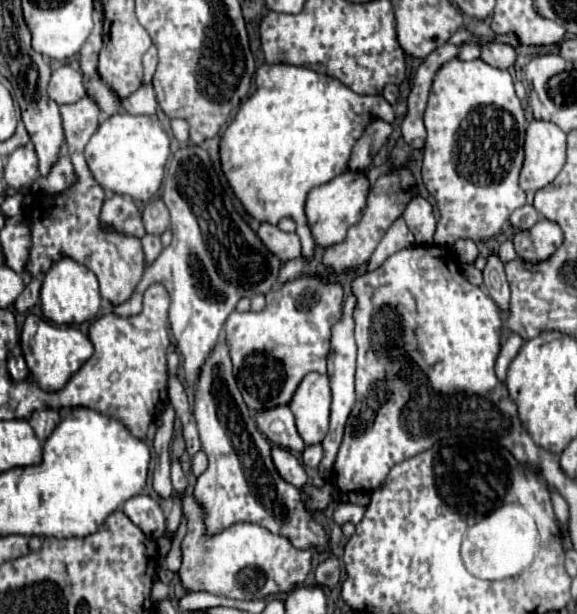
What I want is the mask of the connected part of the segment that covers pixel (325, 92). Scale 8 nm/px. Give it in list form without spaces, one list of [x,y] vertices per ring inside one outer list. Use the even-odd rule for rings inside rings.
[[[261,64],[255,74],[255,92],[241,104],[233,122],[221,136],[219,158],[221,170],[235,192],[237,200],[243,208],[259,222],[267,222],[277,226],[281,218],[293,218],[297,224],[297,234],[301,240],[302,256],[309,262],[315,254],[315,242],[311,238],[310,228],[305,220],[305,198],[311,188],[333,180],[343,174],[347,168],[347,160],[351,148],[361,138],[369,118],[381,118],[393,124],[395,114],[391,104],[383,96],[359,96],[351,88],[347,88],[337,78],[327,74],[313,72],[303,66],[293,64]]]

